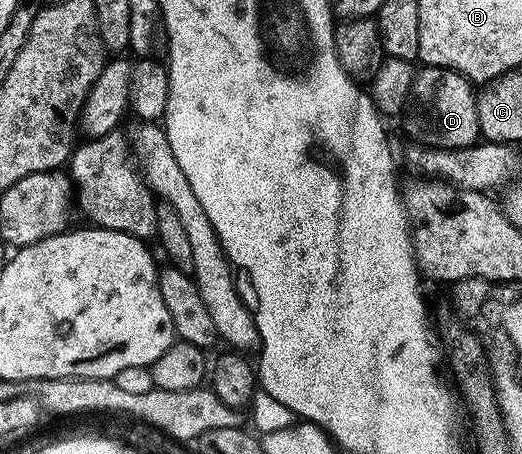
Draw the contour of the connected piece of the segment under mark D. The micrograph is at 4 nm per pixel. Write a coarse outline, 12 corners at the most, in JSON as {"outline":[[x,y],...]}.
{"outline":[[421,66],[402,116],[421,148],[474,147],[478,91]]}

